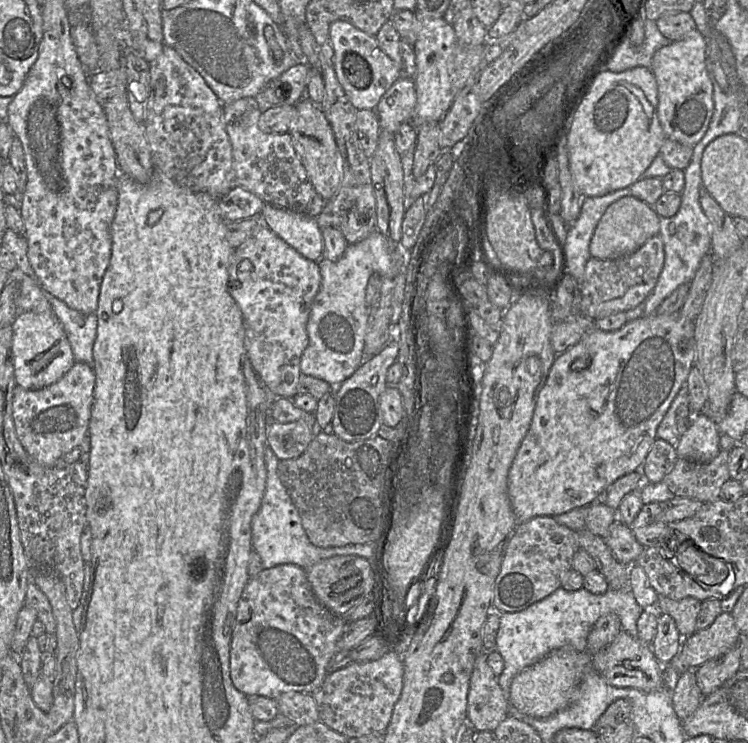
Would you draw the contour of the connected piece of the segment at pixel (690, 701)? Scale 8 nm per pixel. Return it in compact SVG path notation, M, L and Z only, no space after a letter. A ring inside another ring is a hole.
M694 669L682 672L673 681L672 703L675 713L681 721L696 711L703 697L697 685Z

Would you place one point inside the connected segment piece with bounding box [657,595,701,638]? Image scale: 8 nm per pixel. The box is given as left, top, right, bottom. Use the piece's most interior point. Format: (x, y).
(684, 612)

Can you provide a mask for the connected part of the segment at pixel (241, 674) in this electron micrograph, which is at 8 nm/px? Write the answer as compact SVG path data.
M280 564L269 569L263 569L255 577L249 578L238 602L230 646L230 677L232 684L247 697L264 696L277 699L280 695L287 692L313 694L322 686L329 674L327 672L327 666L337 652L337 641L341 637L346 623L343 617L332 613L318 602L308 582L305 569L293 564Z

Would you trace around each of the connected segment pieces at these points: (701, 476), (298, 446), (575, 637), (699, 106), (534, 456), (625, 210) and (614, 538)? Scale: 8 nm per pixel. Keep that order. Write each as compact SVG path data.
M721 449L716 458L708 463L699 463L678 457L672 470L663 481L675 497L686 497L703 503L721 499L722 485L731 479L728 469L729 451Z
M272 421L267 429L267 444L279 460L296 458L311 442L316 427L304 422L280 423Z
M560 587L524 610L500 613L496 651L503 658L504 668L497 680L505 698L508 700L513 678L552 651L563 646L570 646L577 652L586 651L588 634L595 622L604 614L617 614L622 630L631 637L638 638L637 621L642 611L643 608L630 589L609 588L604 594L593 594L584 587L575 591Z
M695 29L680 41L672 41L657 50L652 59L651 71L658 85L658 118L667 138L694 147L706 133L714 111L713 85L706 69L707 42Z
M679 312L673 315L651 314L647 317L628 321L616 331L605 332L596 329L565 352L557 354L547 381L538 395L530 427L517 450L508 473L508 494L519 524L536 516L554 517L577 507L588 506L601 499L610 485L618 478L642 467L657 438L656 431L659 424L694 366L696 356L694 331L695 322L684 318Z
M626 196L611 204L600 219L590 242L590 255L600 260L610 260L629 255L660 232L660 216L655 205L636 197Z
M619 518L609 527L604 541L617 560L629 567L636 563L645 548L637 541L631 527Z

